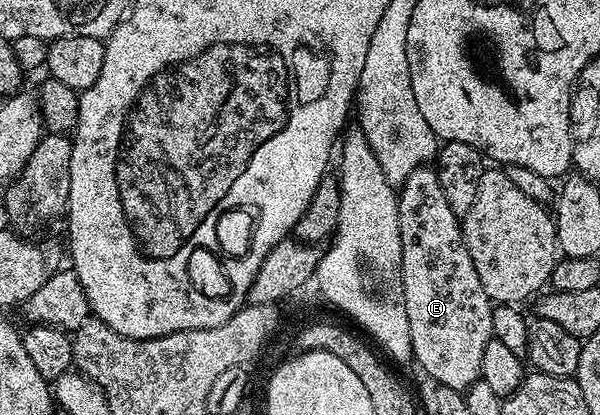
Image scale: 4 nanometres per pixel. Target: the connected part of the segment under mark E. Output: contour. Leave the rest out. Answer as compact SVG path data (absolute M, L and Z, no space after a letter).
M427 165L412 171L400 187L398 196L399 235L402 237L402 304L410 325L413 358L434 379L433 382L465 392L479 380L483 352L486 351L486 344L493 340L494 303L486 295L486 289L470 259L461 220L451 210L441 184L438 183L435 168Z

